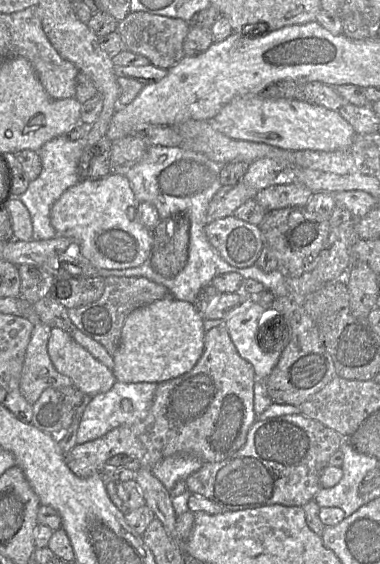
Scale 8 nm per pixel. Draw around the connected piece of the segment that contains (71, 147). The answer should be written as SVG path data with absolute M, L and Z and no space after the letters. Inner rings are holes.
M61 135L46 142L38 151L42 163L42 169L37 178L31 180L24 193L17 196L27 207L33 226L35 240L46 240L55 237L56 231L50 222L50 210L52 205L70 187L80 181L78 163L83 153L83 142L70 140L66 135Z

